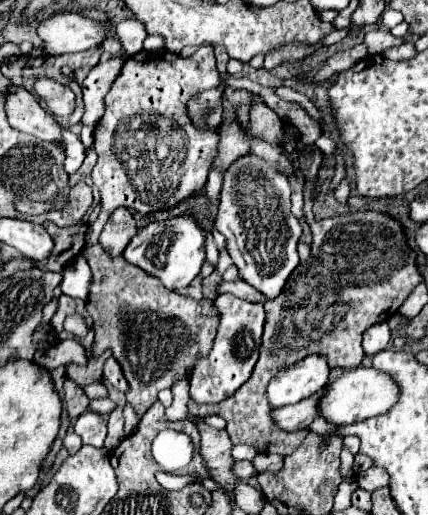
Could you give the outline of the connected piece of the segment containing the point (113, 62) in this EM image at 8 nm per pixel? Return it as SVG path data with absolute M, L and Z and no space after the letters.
M120 56L104 58L102 62L98 62L90 70L86 80L82 82L84 106L86 106L86 112L82 116L82 124L88 124L88 126L98 124L98 120L104 114L104 96L110 90L116 76L120 74L122 64L124 64L124 58L120 58Z

